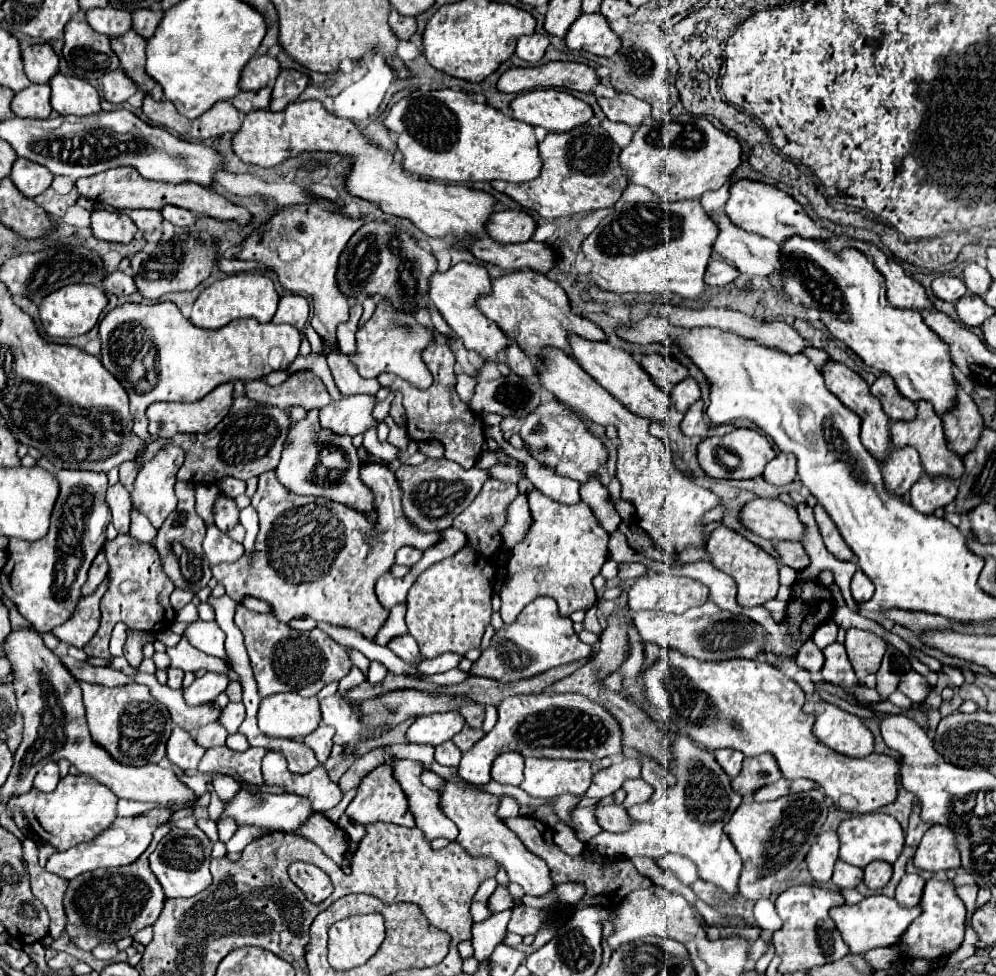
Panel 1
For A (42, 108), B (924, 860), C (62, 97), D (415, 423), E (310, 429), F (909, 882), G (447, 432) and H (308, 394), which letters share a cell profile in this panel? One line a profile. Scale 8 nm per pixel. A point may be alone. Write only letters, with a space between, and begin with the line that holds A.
A
B
C
D G
E
F
H

